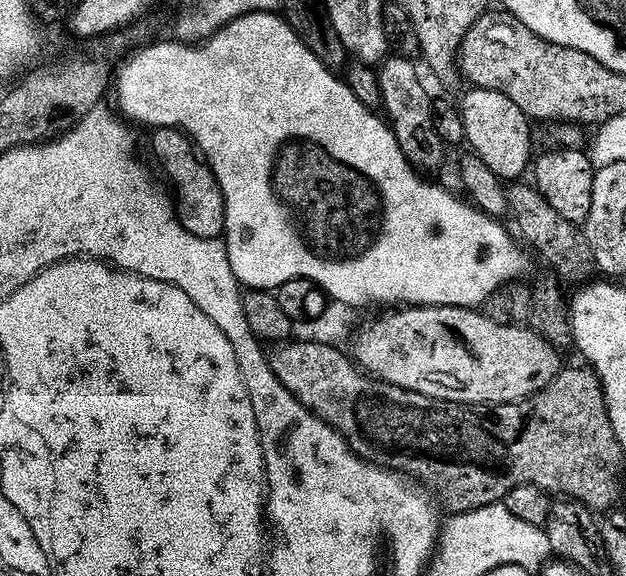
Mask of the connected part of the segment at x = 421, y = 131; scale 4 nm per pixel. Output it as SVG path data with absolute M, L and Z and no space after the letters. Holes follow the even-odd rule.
M391 54L382 59L377 68L377 79L381 108L399 148L408 159L408 163L415 169L427 173L436 170L444 159L445 144L434 132L433 122L430 120L433 96L429 94L422 83L418 71L411 58ZM385 111L385 112L384 112Z

